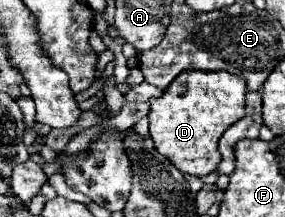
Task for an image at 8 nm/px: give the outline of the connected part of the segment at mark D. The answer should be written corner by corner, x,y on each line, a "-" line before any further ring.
183,71
179,73
171,85
163,91
161,97
155,97
149,101
149,135
155,141
155,149
165,155
181,173
205,177
217,169
221,163
221,153
217,149
217,143
227,127
231,127
235,121
239,121
245,113
245,93
247,85
241,81
241,77
233,77
231,73
217,73
217,71

